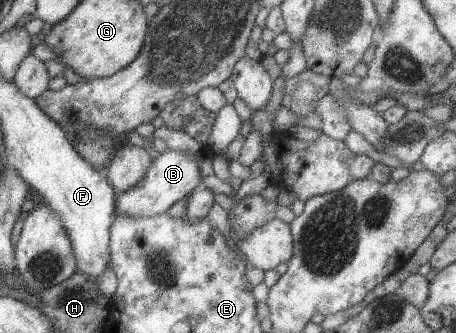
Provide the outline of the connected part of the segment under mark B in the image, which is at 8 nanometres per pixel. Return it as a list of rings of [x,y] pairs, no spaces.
[[[166,149],[152,161],[147,173],[135,183],[135,187],[116,195],[116,215],[151,217],[165,213],[174,203],[200,189],[201,179],[202,176],[192,153]]]

